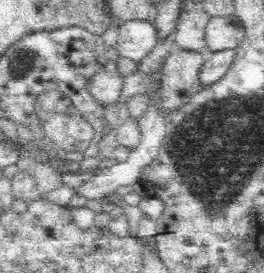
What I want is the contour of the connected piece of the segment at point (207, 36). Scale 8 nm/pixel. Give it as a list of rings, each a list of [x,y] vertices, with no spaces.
[[[237,16],[210,17],[204,29],[204,53],[234,50],[243,39],[243,27]]]

